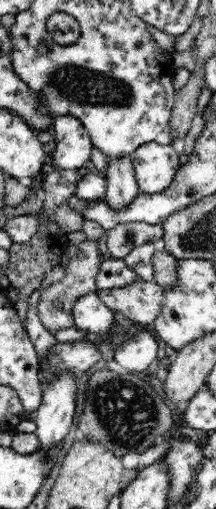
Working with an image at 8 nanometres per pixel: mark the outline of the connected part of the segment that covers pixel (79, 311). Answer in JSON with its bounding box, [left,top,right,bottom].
[71,292,114,332]

